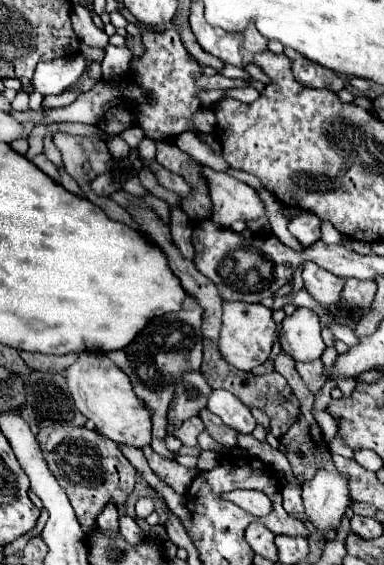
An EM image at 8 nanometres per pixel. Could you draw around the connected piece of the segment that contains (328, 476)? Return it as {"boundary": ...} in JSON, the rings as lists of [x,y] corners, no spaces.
{"boundary":[[[317,470],[315,478],[301,484],[307,520],[325,538],[327,532],[337,530],[349,504],[347,478],[339,472]]]}

